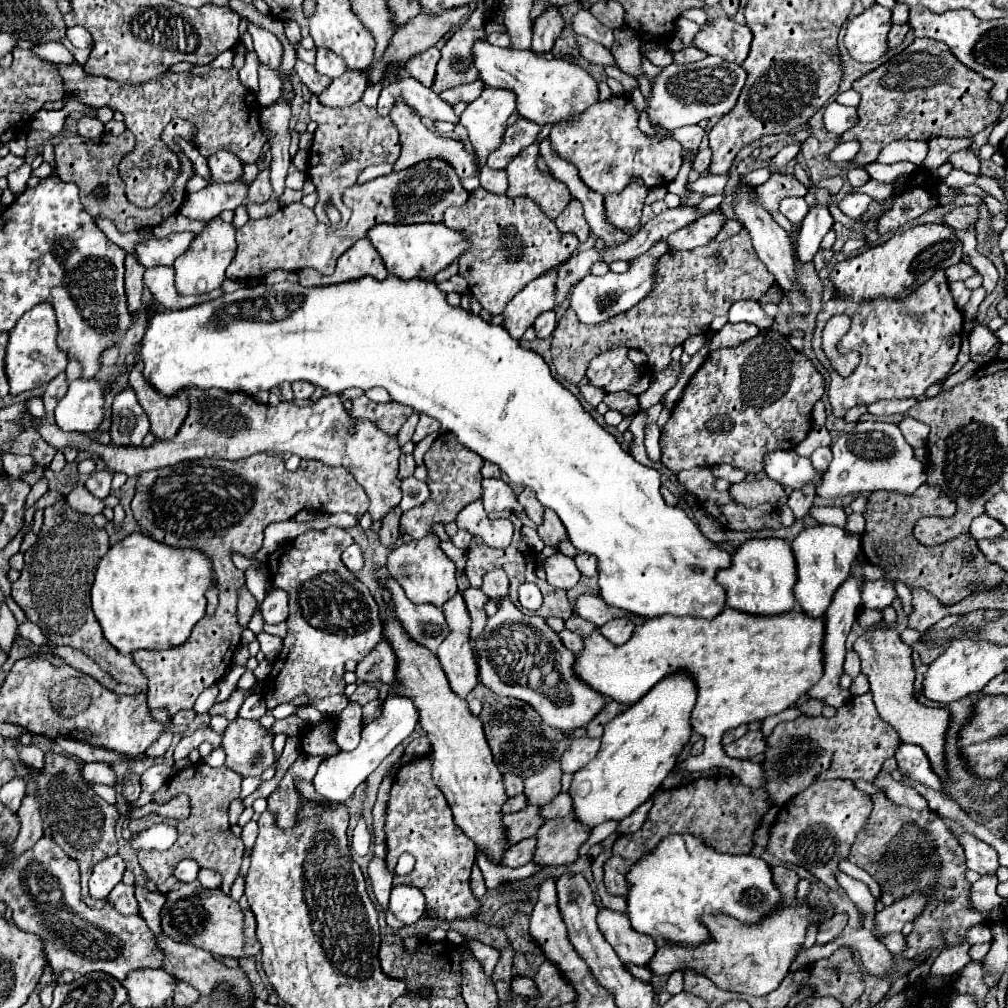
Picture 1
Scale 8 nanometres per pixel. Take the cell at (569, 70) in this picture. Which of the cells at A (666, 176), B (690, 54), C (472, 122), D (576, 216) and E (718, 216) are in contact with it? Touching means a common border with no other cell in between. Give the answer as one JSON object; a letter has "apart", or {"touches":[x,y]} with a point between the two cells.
{"A":{"touches":[577,113]},"B":"apart","C":{"touches":[508,89]},"D":"apart","E":"apart"}

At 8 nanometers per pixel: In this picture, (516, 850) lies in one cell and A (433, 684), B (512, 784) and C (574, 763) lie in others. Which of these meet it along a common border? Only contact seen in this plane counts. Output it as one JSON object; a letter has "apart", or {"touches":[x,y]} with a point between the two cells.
{"A":{"touches":[503,853]},"B":"apart","C":"apart"}

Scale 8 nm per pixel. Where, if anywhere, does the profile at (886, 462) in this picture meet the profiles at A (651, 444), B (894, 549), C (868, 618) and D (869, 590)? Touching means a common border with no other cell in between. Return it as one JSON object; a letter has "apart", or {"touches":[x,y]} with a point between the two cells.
{"A":"apart","B":{"touches":[896,491]},"C":"apart","D":"apart"}

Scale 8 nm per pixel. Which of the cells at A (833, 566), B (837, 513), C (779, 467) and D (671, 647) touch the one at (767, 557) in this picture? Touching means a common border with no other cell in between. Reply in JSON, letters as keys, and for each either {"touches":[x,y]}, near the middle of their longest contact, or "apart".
{"A":{"touches":[796,575]},"B":"apart","C":"apart","D":{"touches":[757,613]}}

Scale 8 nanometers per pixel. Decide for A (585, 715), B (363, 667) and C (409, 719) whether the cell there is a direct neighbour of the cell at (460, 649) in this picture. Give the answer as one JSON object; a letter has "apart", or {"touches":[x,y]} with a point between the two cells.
{"A":{"touches":[478,672]},"B":"apart","C":"apart"}

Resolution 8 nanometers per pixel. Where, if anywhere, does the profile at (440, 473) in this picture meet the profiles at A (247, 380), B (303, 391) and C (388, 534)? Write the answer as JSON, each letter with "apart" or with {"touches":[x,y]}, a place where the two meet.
{"A":{"touches":[463,444]},"B":"apart","C":{"touches":[398,523]}}

